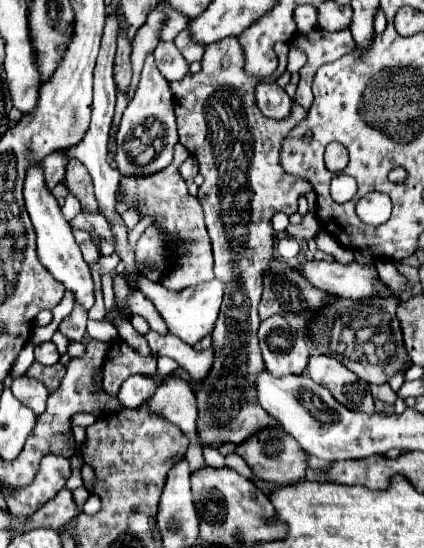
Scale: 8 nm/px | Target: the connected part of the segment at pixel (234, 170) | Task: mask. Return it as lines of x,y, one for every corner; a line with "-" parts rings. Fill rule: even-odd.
227,37
221,39
219,43
211,43
211,47
205,47
201,65
203,67
197,75
187,73
181,81
169,81
169,89
175,99
179,143
183,143
185,149
199,161
201,175
205,177
205,183
199,187
199,201
205,211
205,225
213,245
215,277
225,283
221,313
213,335
215,343
219,343
219,355
215,355
215,367
211,369
211,375
207,375
203,387
195,391
199,407
197,431
201,433
201,445
219,447
221,443
227,441
241,443
243,439
247,439
247,435
251,435
251,431
277,425
277,421
271,419
271,415
267,415
259,407
259,403
255,403
255,375
265,367
257,343
257,327
259,327
257,305
263,291
263,273
269,269
269,263
275,255
273,247
275,231
271,227
271,215
275,215
277,211
283,211
287,215
295,213
299,195
313,191
313,185
303,177
285,173
279,163
283,141
289,137
291,129
297,127
307,117
307,111
303,107
295,107
293,113
283,121
267,119
259,111
255,103
255,87
261,83
261,79
251,79
249,75
243,75
241,45
237,37
-
211,427
227,427
231,433
209,433

